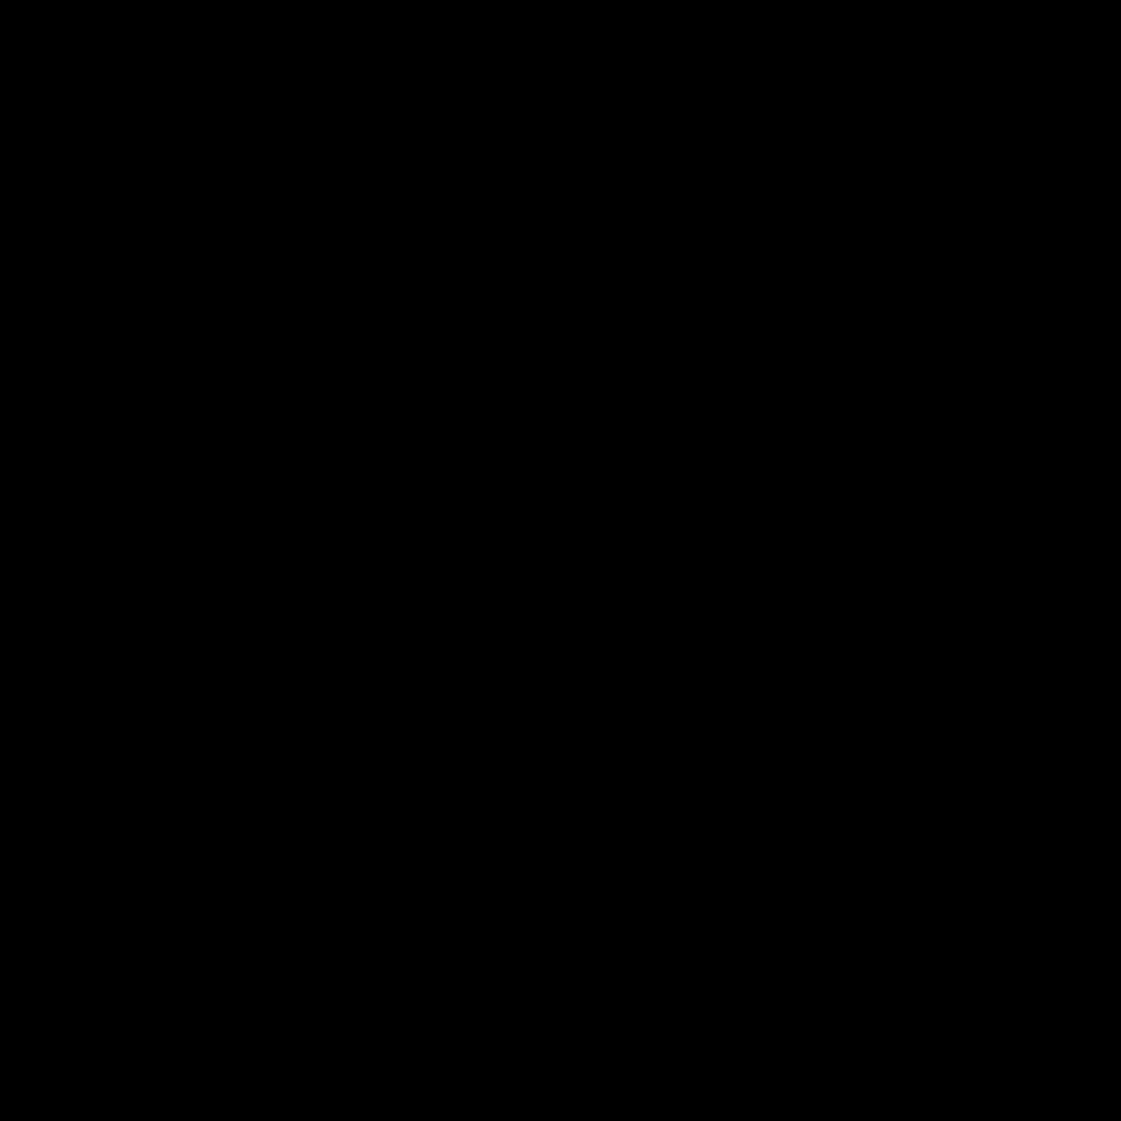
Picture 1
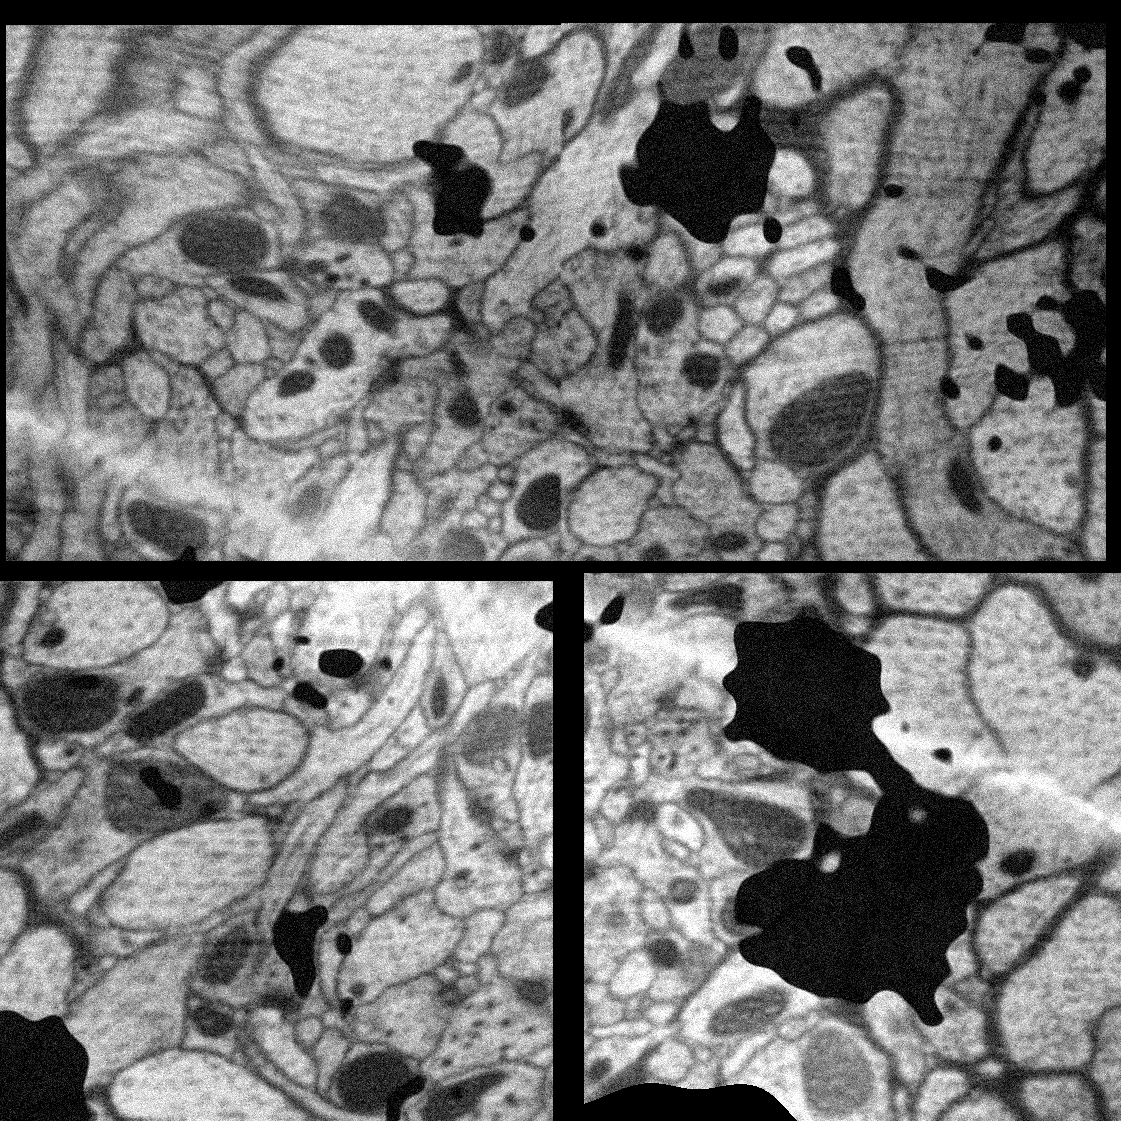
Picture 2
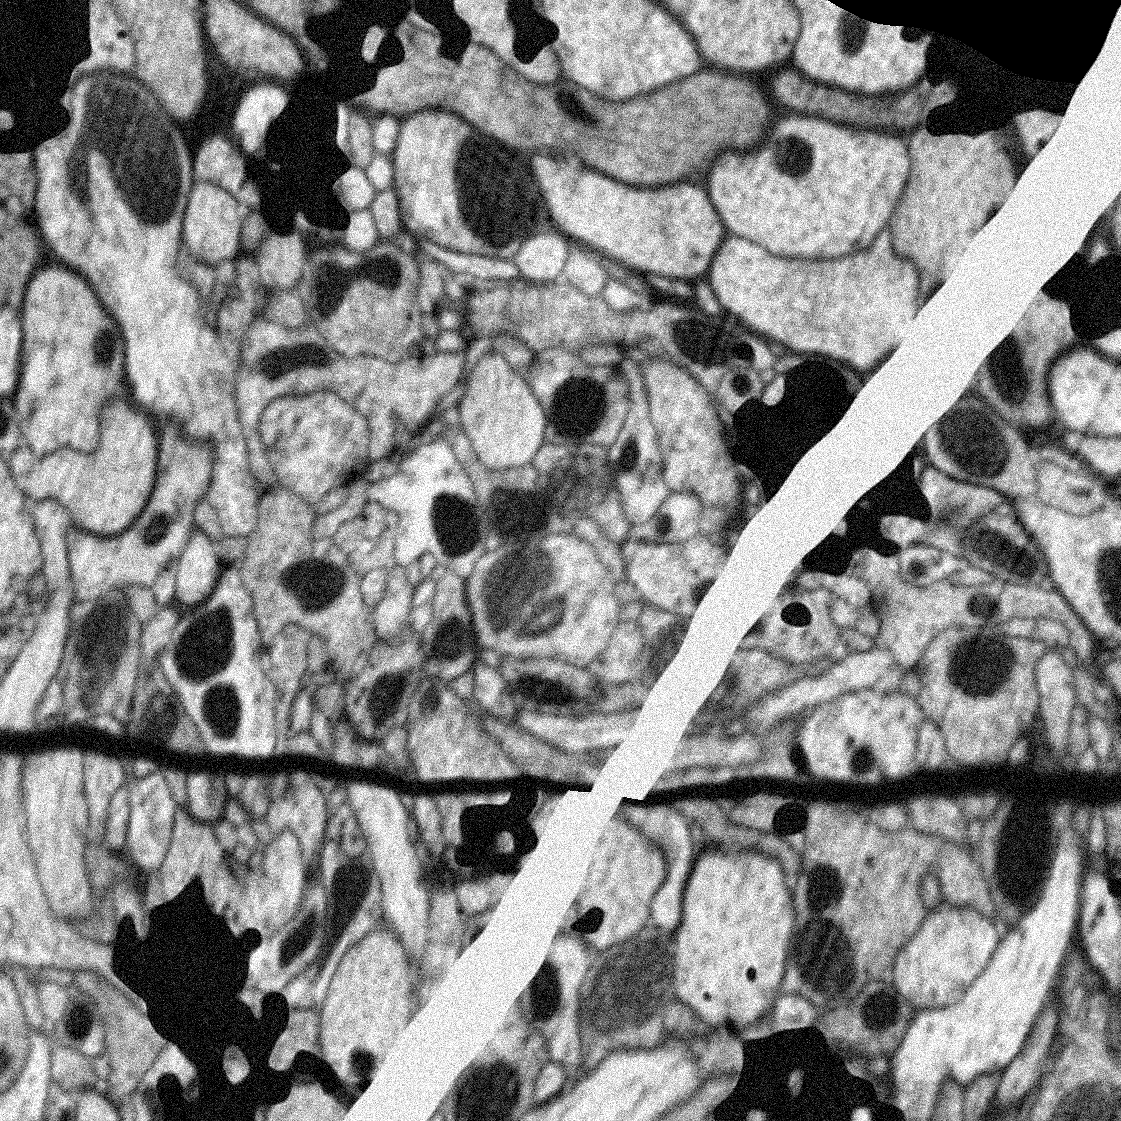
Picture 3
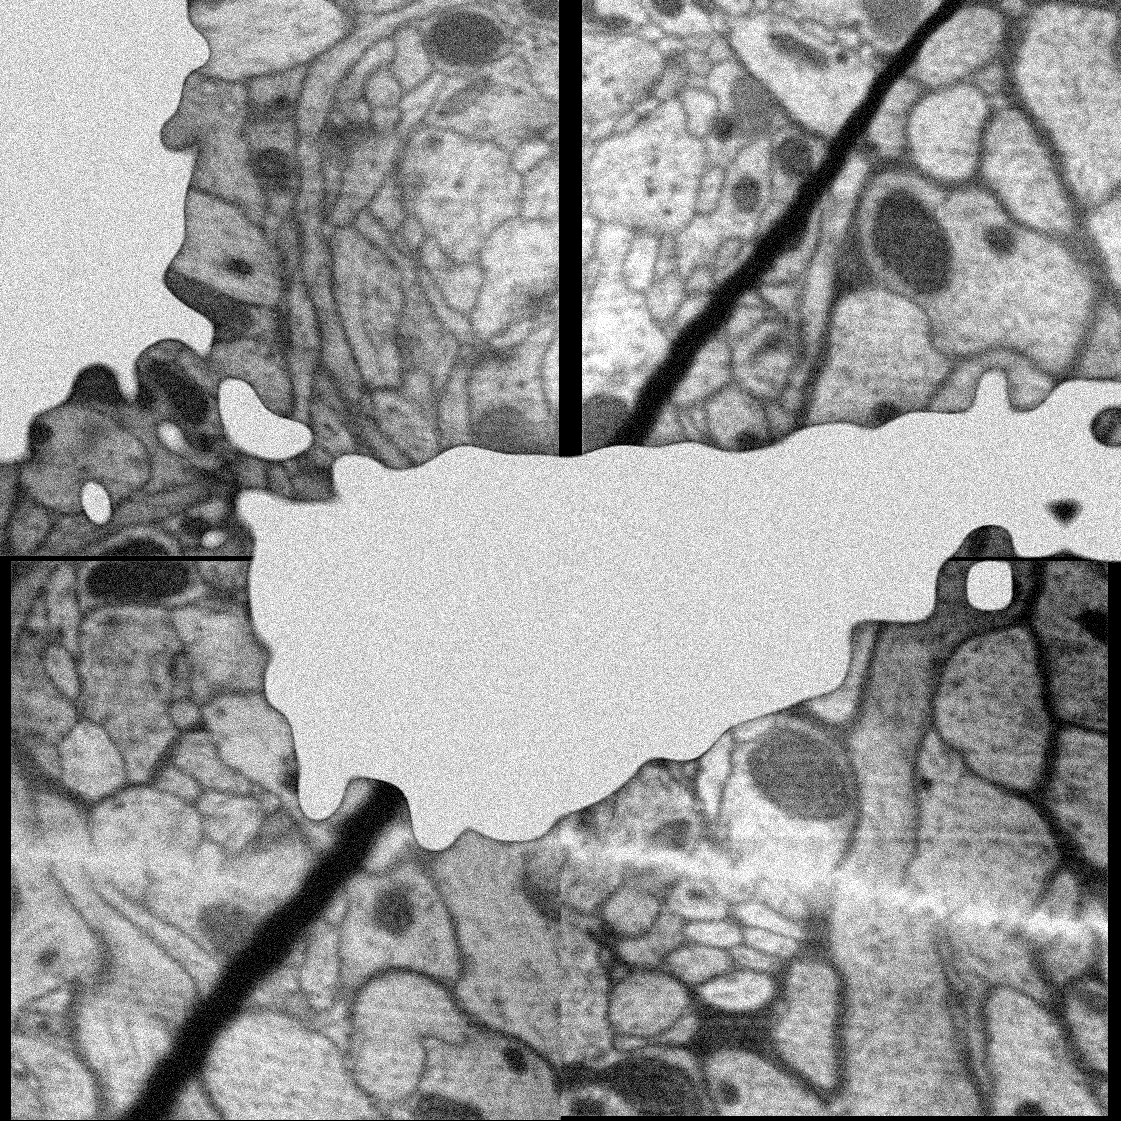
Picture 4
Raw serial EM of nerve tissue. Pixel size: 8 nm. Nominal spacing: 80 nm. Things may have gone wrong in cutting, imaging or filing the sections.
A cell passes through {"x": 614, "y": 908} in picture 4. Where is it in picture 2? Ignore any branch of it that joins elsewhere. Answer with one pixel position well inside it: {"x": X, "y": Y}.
{"x": 665, "y": 262}

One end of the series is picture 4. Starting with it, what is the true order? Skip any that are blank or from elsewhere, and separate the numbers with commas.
4, 2, 3

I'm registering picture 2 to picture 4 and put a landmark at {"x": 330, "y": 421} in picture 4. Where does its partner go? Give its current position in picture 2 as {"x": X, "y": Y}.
{"x": 333, "y": 733}

